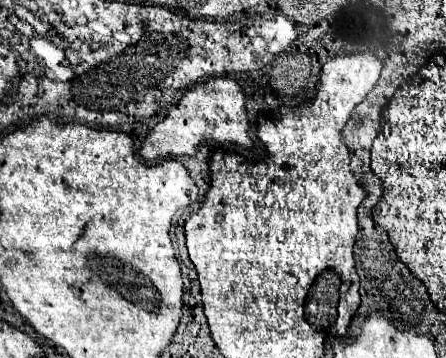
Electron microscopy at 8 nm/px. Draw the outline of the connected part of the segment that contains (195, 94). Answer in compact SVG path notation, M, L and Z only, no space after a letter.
M217 78L187 90L177 106L169 110L165 120L161 120L147 136L139 154L143 160L151 164L159 164L161 160L169 160L175 154L195 154L197 146L203 142L215 144L237 144L247 150L253 150L253 142L249 138L249 118L245 108L245 94L241 94L241 86L231 78Z

